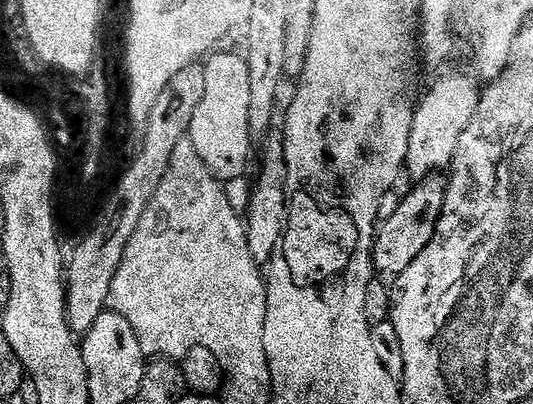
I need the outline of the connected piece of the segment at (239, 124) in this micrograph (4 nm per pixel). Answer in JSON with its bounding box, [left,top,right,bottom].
[187,52,254,184]

